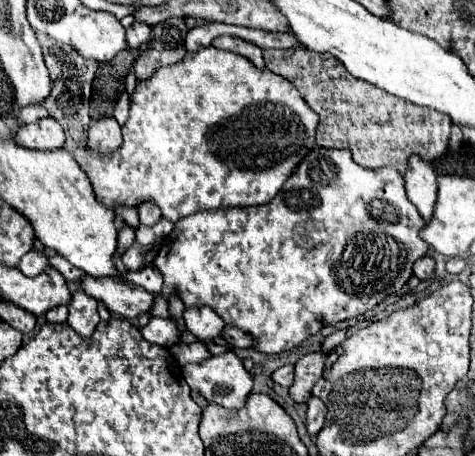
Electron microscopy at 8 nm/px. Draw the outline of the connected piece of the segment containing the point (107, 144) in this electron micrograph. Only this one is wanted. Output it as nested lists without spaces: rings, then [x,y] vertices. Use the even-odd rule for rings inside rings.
[[[98,118],[90,122],[88,128],[88,146],[102,154],[116,150],[122,144],[120,124],[114,118]]]

